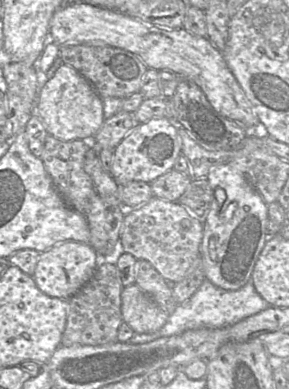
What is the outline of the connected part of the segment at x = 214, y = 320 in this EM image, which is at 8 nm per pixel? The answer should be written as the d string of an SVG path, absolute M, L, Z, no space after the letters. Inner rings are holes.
M205 278L195 294L168 316L164 326L153 333L134 334L128 341L131 344L143 344L161 337L169 337L181 334L188 330L202 328L222 328L236 324L237 322L255 315L270 305L258 294L253 283L249 281L242 288L235 291L221 289Z

